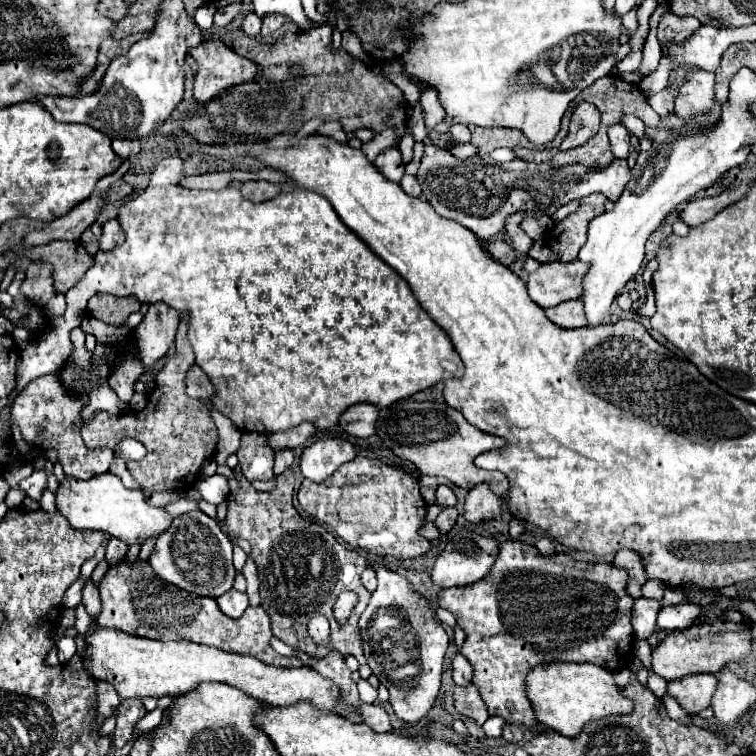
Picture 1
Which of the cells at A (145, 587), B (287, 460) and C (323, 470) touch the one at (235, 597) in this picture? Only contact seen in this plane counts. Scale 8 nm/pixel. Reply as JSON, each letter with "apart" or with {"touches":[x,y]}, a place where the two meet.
{"A":{"touches":[226,614]},"B":"apart","C":"apart"}

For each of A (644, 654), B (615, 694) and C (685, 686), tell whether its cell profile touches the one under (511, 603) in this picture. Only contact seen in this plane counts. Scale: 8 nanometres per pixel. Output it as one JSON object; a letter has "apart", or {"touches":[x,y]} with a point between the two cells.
{"A":{"touches":[633,649]},"B":{"touches":[557,663]},"C":"apart"}

